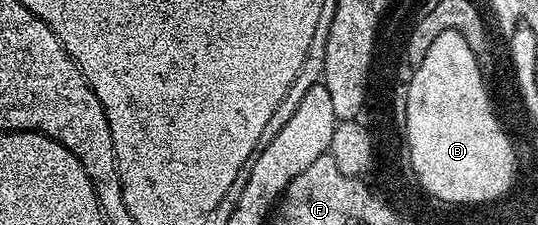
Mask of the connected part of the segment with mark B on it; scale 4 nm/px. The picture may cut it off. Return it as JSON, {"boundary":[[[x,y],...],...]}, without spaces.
{"boundary":[[[440,31],[440,35],[432,39],[432,47],[428,47],[428,55],[424,55],[412,75],[410,86],[410,145],[414,145],[414,165],[418,165],[422,181],[426,181],[434,193],[454,197],[454,201],[494,197],[494,193],[502,193],[502,189],[510,185],[510,145],[506,145],[506,136],[498,133],[498,125],[494,125],[494,117],[490,117],[486,97],[491,90],[478,65],[481,65],[480,59],[460,31]]]}

